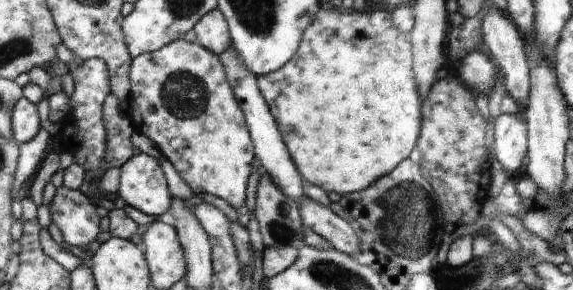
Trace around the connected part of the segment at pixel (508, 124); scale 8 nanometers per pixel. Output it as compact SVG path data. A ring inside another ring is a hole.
M519 106L516 112L503 113L493 119L495 129L494 153L501 167L508 176L519 173L523 165L523 157L527 152L527 131L525 117L521 114L525 109Z

